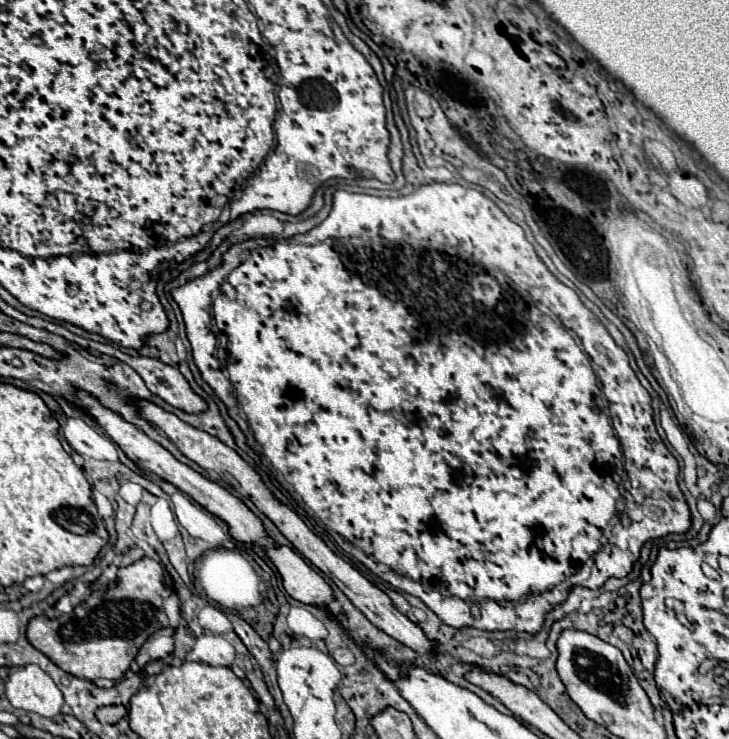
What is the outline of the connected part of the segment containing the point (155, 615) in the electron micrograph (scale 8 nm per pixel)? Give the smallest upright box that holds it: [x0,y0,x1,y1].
[27,558,171,680]

